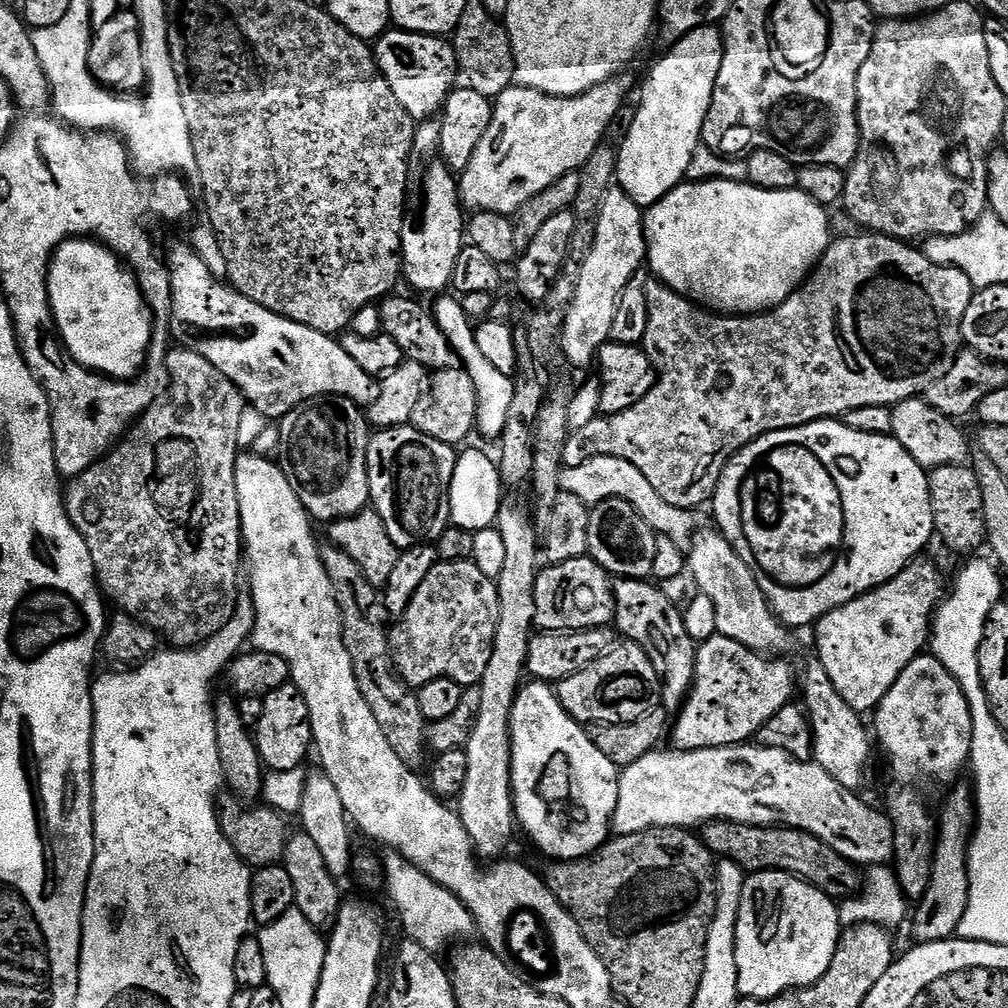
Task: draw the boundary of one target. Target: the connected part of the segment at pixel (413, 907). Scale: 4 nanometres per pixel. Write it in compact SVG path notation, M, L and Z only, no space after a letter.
M387 853L382 860L382 867L385 872L384 886L388 888L390 898L400 912L400 918L407 937L420 944L424 949L431 952L438 952L450 939L458 936L464 938L475 933L475 920L472 912L461 900L446 890L440 883L414 866L400 853Z

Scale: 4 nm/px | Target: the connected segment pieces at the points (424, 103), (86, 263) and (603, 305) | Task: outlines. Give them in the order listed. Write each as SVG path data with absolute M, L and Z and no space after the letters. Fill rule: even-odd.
M389 30L375 41L374 51L380 72L394 90L394 98L417 122L433 119L457 87L456 50L444 36Z
M77 238L60 245L48 266L48 303L52 305L55 331L71 359L114 380L131 380L140 375L152 341L154 313L144 299L136 273L108 245L92 238Z
M613 186L602 202L602 210L598 214L598 234L594 234L594 246L590 254L580 263L580 277L576 283L574 302L566 314L566 326L562 330L562 350L564 359L569 365L584 368L597 359L598 353L610 340L610 326L614 326L614 313L618 311L618 302L622 298L622 290L626 290L626 282L641 271L648 251L644 237L644 212L634 202L630 194L626 194L619 186Z

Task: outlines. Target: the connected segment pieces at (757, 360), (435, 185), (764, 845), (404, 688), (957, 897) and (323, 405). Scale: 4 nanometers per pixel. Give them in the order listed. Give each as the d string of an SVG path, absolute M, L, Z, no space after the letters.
M844 234L839 238L833 239L832 243L824 252L824 257L820 263L812 269L807 280L800 285L796 291L790 294L790 298L786 298L786 302L782 302L778 307L772 309L771 312L762 312L755 316L726 316L718 312L713 312L706 308L701 308L698 304L693 304L691 300L687 300L685 296L678 295L674 290L670 290L661 280L650 278L646 282L646 306L650 306L650 322L646 322L646 334L644 335L643 350L647 354L648 359L652 361L653 369L657 375L656 383L646 394L646 398L642 398L642 402L638 402L634 406L630 406L621 412L613 412L611 414L601 414L595 416L590 422L586 422L586 426L571 429L568 433L568 440L565 442L565 449L562 451L563 467L582 466L582 462L590 462L590 458L598 458L599 456L609 456L610 458L622 458L626 462L630 462L634 466L638 466L638 470L642 470L642 474L646 474L646 482L650 482L650 486L654 486L654 490L658 490L658 498L666 498L666 502L670 502L670 506L678 506L681 510L688 508L696 508L699 504L707 505L711 501L712 496L716 493L716 487L720 481L720 476L724 472L724 468L731 462L733 456L740 449L753 444L760 436L764 436L767 432L781 432L784 428L801 428L803 424L812 424L815 420L827 420L829 418L842 418L850 410L858 410L862 406L882 406L887 408L900 404L904 400L915 400L923 397L930 386L934 386L934 382L938 382L938 378L942 378L942 374L946 374L946 370L950 370L950 366L954 366L956 357L962 351L962 318L966 318L966 306L970 306L972 301L973 287L970 278L966 278L966 274L962 274L962 270L957 268L947 268L946 266L938 266L934 262L930 262L930 258L926 258L926 254L919 247L913 246L911 243L903 240L896 240L893 236L881 236L879 234L860 234L864 236L856 236L857 234Z
M443 162L432 163L436 164L430 165L424 172L424 205L420 208L420 217L417 218L416 224L405 223L400 234L402 276L405 281L408 279L413 293L443 293L451 285L454 265L458 263L458 254L466 246L466 212L462 207L457 177Z
M714 820L710 824L703 825L702 843L712 852L713 857L732 860L738 866L742 866L745 873L789 872L792 876L797 876L799 880L813 884L837 902L843 902L855 896L862 887L862 872L857 865L842 858L842 854L838 854L838 850L826 846L826 842L822 842L822 838L814 838L814 834L806 834L797 828L763 828L729 820Z
M321 547L320 561L322 566L326 566L330 586L336 595L346 650L350 650L350 662L354 666L358 690L362 690L366 706L374 710L374 719L377 720L378 726L382 726L382 734L386 734L390 750L394 750L394 754L398 754L398 758L402 758L402 762L406 762L408 768L420 770L424 764L424 752L429 751L430 721L418 707L416 692L409 688L408 683L396 672L392 651L388 645L390 617L388 607L384 605L381 589L375 588L366 578L366 574L362 574L358 562L354 562L354 558L350 558L350 554L346 554L340 548Z
M953 787L947 793L948 801L938 808L938 839L934 870L930 878L930 886L915 905L914 919L911 921L913 941L916 944L953 939L962 922L962 914L966 914L966 906L970 898L968 846L972 842L972 834L976 827L976 806L973 789L960 787Z
M322 396L287 412L279 421L278 463L313 521L350 518L369 507L370 425L361 405L344 396Z

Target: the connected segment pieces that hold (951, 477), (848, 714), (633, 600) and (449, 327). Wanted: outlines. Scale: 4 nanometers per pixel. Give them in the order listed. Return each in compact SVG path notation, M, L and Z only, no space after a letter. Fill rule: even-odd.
M951 464L938 466L928 472L928 489L934 514L934 532L956 552L972 552L986 540L982 514L982 489L978 487L976 471L970 466Z
M819 659L805 666L798 680L799 695L804 695L802 707L808 713L808 721L812 727L812 760L834 782L842 782L842 786L860 790L864 779L868 776L868 751L874 748L874 740L870 728L863 724L861 713L850 710L838 690L834 690L834 682L830 682L830 674L820 665ZM869 736L869 737L868 737Z
M621 577L613 583L615 594L616 619L615 629L627 641L646 650L651 664L660 680L661 705L670 714L683 707L691 691L694 670L696 669L697 641L690 638L683 611L664 594L659 585L651 581L626 579Z
M440 294L435 297L436 305L431 305L430 308L432 317L438 322L442 334L446 334L448 345L456 351L456 357L474 381L474 390L478 394L476 432L492 442L499 441L506 430L506 418L510 414L510 406L514 403L516 381L513 377L502 374L495 369L482 354L482 350L478 350L474 321L466 314L463 303L455 295L452 295L453 297L448 295Z

